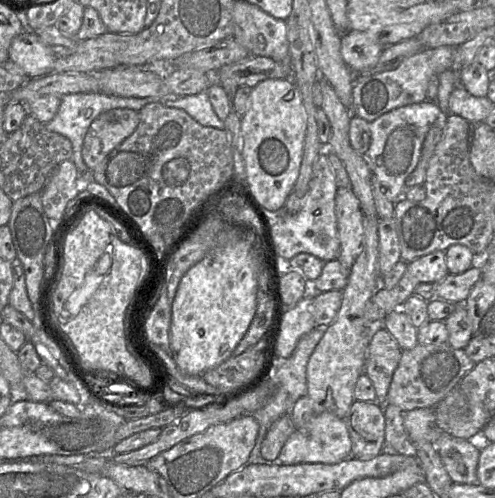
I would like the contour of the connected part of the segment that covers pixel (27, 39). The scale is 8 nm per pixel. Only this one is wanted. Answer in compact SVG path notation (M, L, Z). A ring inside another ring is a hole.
M26 29L13 38L8 59L20 66L28 79L54 71L56 56L33 32Z

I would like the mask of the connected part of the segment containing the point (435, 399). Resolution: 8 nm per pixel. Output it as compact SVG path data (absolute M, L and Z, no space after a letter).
M448 342L429 346L418 344L413 349L403 350L391 380L386 404L397 406L403 413L417 408L434 408L475 365L464 349L455 349Z

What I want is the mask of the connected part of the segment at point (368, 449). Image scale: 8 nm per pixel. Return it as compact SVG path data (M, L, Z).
M354 401L345 423L351 439L351 457L368 461L384 451L384 406L376 402Z

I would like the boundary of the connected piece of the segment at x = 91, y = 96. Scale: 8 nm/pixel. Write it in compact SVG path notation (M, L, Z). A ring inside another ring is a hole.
M102 92L94 93L76 93L64 95L60 99L60 106L54 118L44 124L46 129L51 132L58 133L66 137L72 144L73 155L71 161L75 164L80 174L90 175L82 158L82 145L84 137L91 123L103 112L115 108L128 108L139 111L150 102L159 102L159 99L152 98L136 98L136 97L121 97L116 95L108 95Z

